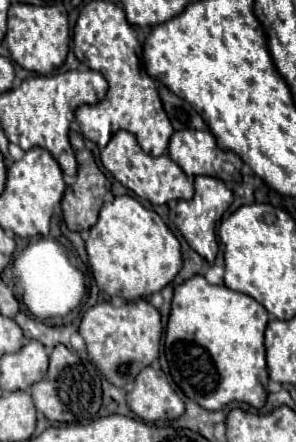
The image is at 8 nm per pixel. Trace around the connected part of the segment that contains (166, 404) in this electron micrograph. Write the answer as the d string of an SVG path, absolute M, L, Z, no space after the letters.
M144 367L134 389L126 397L128 407L144 421L174 421L184 415L186 405L170 387L160 367Z

